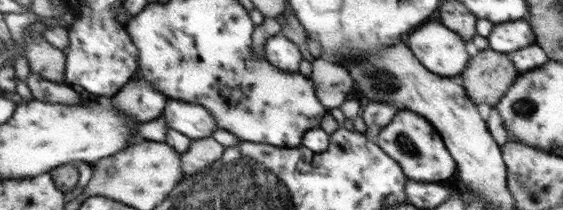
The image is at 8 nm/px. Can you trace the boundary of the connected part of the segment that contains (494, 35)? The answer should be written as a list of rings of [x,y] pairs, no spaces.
[[[524,19],[493,25],[487,37],[488,49],[499,53],[519,51],[534,44],[534,31]]]

